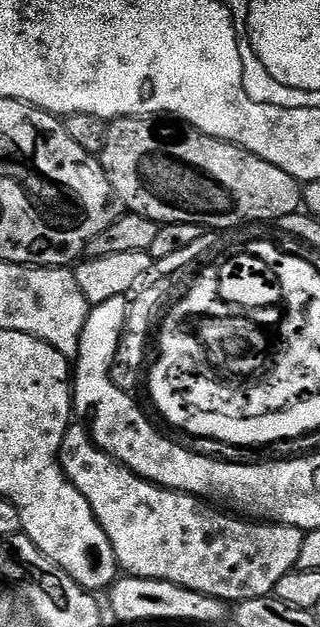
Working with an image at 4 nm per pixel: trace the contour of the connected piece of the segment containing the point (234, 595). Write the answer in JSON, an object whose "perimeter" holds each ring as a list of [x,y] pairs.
{"perimeter":[[[71,425],[67,427],[58,450],[58,464],[62,467],[62,473],[68,482],[82,494],[84,501],[88,501],[100,529],[104,529],[104,533],[112,545],[119,568],[127,576],[136,579],[155,579],[172,585],[180,585],[184,589],[192,589],[196,593],[204,593],[213,599],[221,599],[227,604],[237,605],[243,603],[245,599],[265,599],[273,596],[276,581],[280,581],[280,577],[284,577],[289,571],[295,570],[298,564],[300,545],[304,545],[304,532],[300,528],[283,527],[265,521],[247,521],[245,518],[235,517],[233,514],[199,499],[196,495],[187,495],[185,491],[170,491],[167,487],[158,487],[155,483],[149,483],[147,479],[142,479],[136,473],[132,473],[132,469],[128,469],[122,463],[117,463],[108,453],[104,453],[99,449],[94,444],[94,440],[91,439],[90,432],[85,426]]]}

